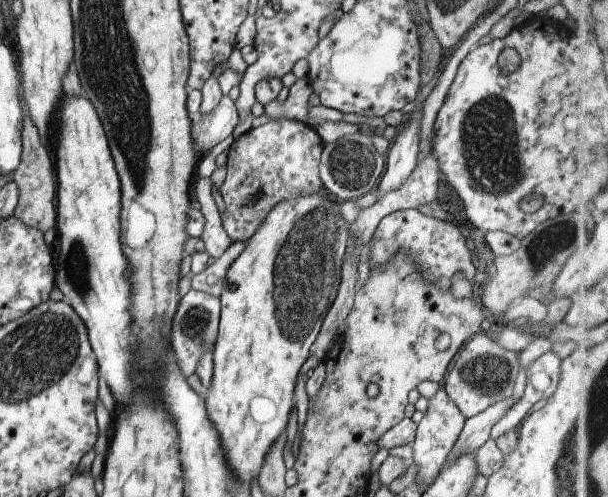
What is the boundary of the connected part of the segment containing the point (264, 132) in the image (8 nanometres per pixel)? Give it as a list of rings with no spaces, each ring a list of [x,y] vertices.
[[[287,119],[251,128],[234,141],[225,166],[227,178],[220,189],[227,208],[220,219],[231,242],[248,241],[281,201],[325,193],[319,176],[323,149],[322,138],[309,123]]]

